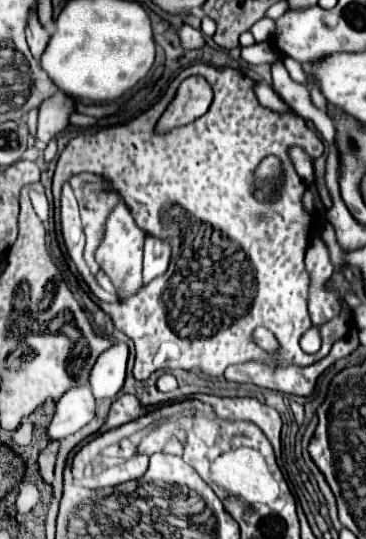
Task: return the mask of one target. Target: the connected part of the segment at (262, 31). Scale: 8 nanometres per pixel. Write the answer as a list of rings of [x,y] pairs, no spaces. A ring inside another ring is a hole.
[[[262,18],[262,20],[258,20],[252,28],[250,28],[250,32],[252,32],[252,36],[256,38],[256,42],[264,42],[264,40],[270,40],[270,36],[274,34],[274,20],[270,20],[270,18]]]

